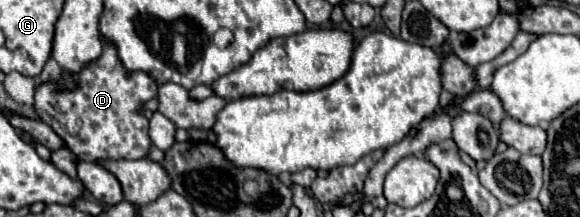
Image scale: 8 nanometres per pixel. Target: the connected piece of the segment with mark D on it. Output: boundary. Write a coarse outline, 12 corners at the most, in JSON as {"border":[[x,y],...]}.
{"border":[[114,44],[36,88],[36,112],[76,154],[138,160],[150,150],[158,84]]}

